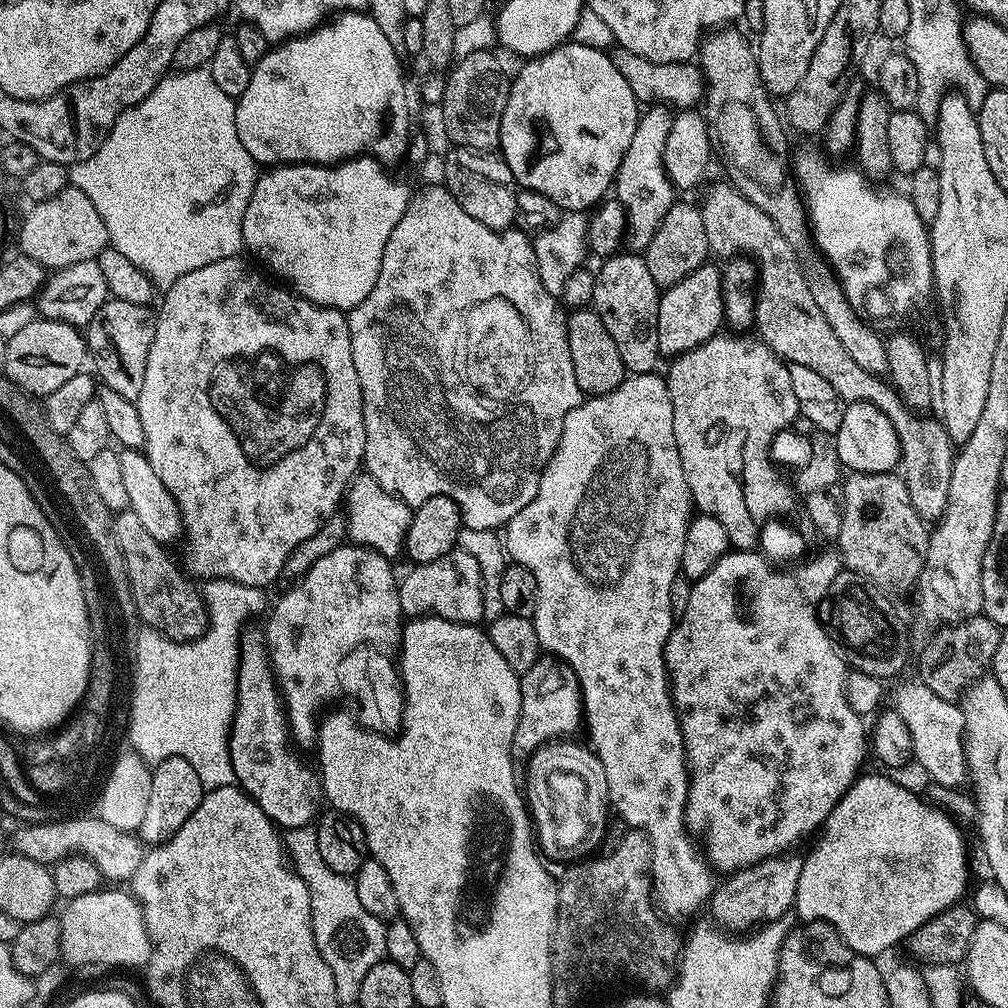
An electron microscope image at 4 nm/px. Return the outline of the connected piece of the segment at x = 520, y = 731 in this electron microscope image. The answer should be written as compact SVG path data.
M551 654L541 655L530 666L530 670L520 676L520 717L512 739L512 765L523 769L526 758L537 748L541 748L557 738L567 737L582 724L582 697L580 683L574 670L565 660Z

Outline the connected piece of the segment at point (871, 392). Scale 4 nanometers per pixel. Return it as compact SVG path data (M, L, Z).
M723 183L714 185L705 194L704 201L699 201L702 227L706 229L706 242L713 253L721 252L724 258L736 253L747 254L758 265L754 328L760 331L757 332L759 339L789 365L797 364L813 372L817 381L830 382L830 386L838 390L841 400L848 404L873 404L890 418L900 439L899 467L910 494L910 502L924 521L939 521L950 494L954 459L954 445L943 423L936 418L931 420L928 414L917 414L904 404L899 393L883 375L864 370L858 366L858 362L854 362L854 358L850 358L850 354L846 354L846 346L838 342L834 330L830 330L830 322L822 318L822 310L818 310L814 294L810 294L801 261L792 251L790 242L786 242L778 226L774 226L772 219L758 210L754 202L750 202L731 183Z

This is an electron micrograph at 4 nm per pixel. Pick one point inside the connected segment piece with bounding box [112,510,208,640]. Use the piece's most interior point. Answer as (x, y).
(165, 599)

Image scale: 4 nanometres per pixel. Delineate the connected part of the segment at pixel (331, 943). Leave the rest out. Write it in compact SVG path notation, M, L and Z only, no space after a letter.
M315 827L287 829L283 833L282 843L291 867L302 878L302 882L306 882L306 890L310 890L314 942L316 949L330 966L330 974L334 974L336 996L341 1005L355 1005L362 978L366 978L368 971L379 960L385 959L385 921L374 918L374 914L365 910L358 898L355 883L349 877L334 874L334 870L326 866L322 853L318 850Z

